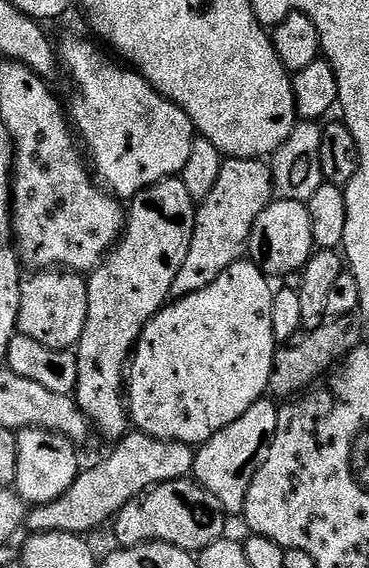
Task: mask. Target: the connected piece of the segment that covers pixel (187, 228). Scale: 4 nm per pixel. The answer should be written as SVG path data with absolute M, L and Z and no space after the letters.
M179 176L146 187L138 196L131 198L126 209L126 224L120 240L91 270L87 278L86 327L82 327L82 339L75 347L78 359L78 383L74 394L76 405L87 415L91 428L96 429L109 443L115 443L129 432L130 414L126 404L126 370L136 348L136 340L142 335L146 323L169 304L174 279L186 263L186 251L190 251L190 239L194 235L197 202L192 200L186 183Z

